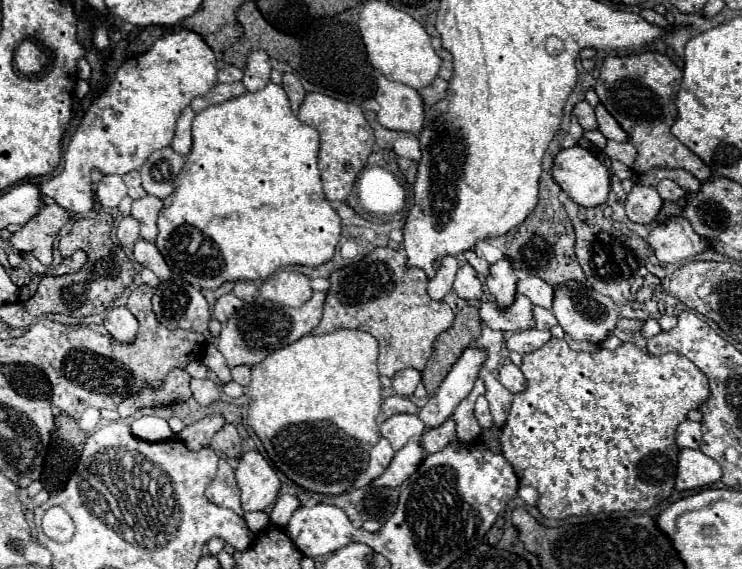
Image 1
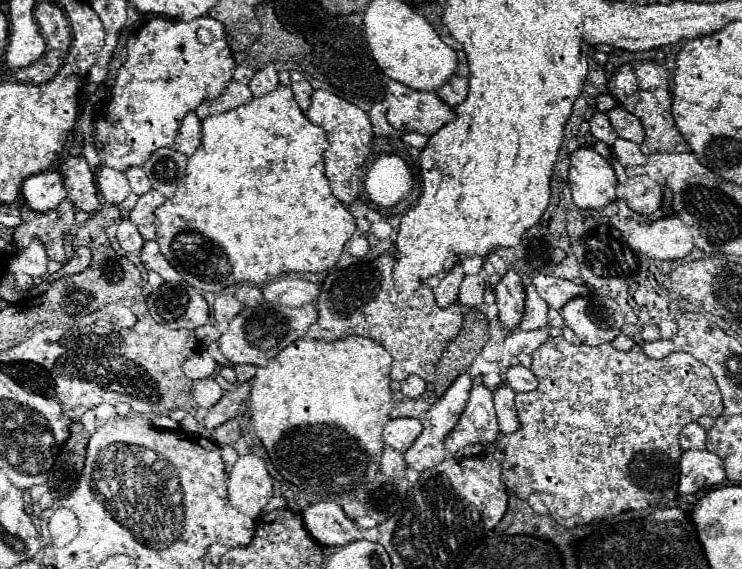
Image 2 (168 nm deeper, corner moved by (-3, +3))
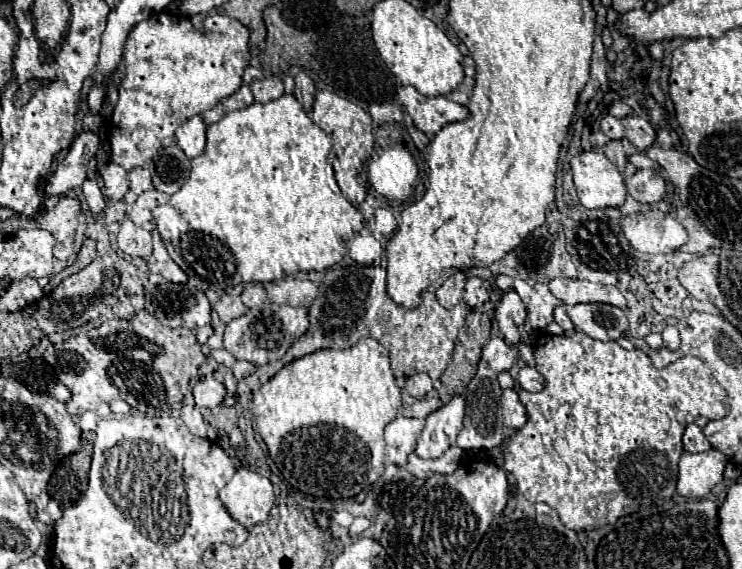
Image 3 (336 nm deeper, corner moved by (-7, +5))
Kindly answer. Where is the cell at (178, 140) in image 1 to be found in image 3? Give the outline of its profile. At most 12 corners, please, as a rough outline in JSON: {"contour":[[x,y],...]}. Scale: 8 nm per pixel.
{"contour":[[201,116],[177,128],[177,146],[195,158],[205,150]]}

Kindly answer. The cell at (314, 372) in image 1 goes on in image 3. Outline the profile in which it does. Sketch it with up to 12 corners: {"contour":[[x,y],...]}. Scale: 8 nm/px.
{"contour":[[373,338],[279,370],[253,416],[283,478],[353,498],[401,408]]}

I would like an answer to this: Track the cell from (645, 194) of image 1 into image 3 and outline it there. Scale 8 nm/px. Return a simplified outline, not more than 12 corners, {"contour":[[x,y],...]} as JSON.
{"contour":[[637,170],[625,178],[627,192],[643,204],[665,196],[659,170]]}

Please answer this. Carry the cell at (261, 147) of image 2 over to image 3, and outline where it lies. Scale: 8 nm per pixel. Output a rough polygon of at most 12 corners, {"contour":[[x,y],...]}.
{"contour":[[281,78],[153,210],[189,284],[323,272],[365,218]]}

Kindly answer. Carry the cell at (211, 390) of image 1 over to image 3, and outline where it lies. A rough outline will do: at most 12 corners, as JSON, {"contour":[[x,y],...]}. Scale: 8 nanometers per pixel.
{"contour":[[213,376],[193,386],[195,404],[217,408],[225,398],[225,386]]}

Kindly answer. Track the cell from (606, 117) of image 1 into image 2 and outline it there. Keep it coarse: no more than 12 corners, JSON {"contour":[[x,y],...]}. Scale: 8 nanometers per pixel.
{"contour":[[619,104],[607,118],[619,138],[641,142],[643,128]]}

